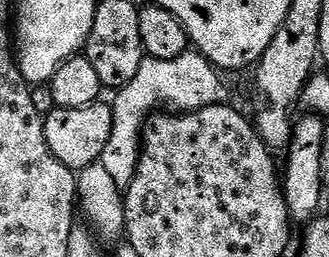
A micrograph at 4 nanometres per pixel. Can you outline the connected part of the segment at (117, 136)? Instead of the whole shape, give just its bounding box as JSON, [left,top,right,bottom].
[99,50,230,190]

